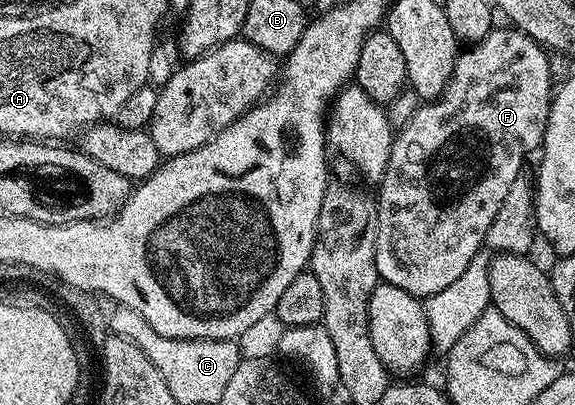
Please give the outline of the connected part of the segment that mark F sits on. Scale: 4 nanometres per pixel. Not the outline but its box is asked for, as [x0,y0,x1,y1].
[376,27,552,299]

